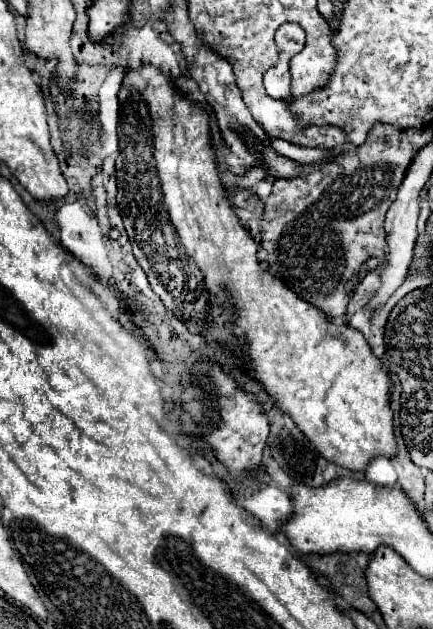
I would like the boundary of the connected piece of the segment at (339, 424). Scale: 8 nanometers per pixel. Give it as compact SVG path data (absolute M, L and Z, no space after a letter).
M145 65L139 67L137 71L129 71L121 91L119 91L119 155L117 155L117 205L123 215L135 215L135 231L131 231L131 227L125 227L129 239L131 239L131 247L135 253L135 259L139 261L139 265L143 267L143 271L149 277L151 289L161 297L161 301L165 303L165 307L169 311L173 311L187 327L191 333L201 333L211 337L213 341L223 341L225 345L231 345L233 341L237 341L235 333L237 329L241 329L247 337L247 347L243 347L243 353L249 357L249 373L251 377L255 377L257 381L261 381L261 385L267 389L267 393L277 401L277 407L281 407L283 411L287 411L293 421L297 423L297 427L307 435L307 439L315 445L315 449L319 449L319 453L325 459L331 459L331 463L335 463L337 467L343 467L347 471L353 473L365 473L367 465L371 459L375 457L395 457L397 455L397 439L393 435L393 411L391 411L391 377L387 373L383 373L383 365L377 357L373 357L365 337L349 327L349 325L333 325L331 319L327 319L325 315L321 315L313 305L309 305L307 301L299 299L289 287L285 287L277 277L273 277L269 271L259 269L259 259L257 259L257 251L259 251L259 243L255 243L249 235L249 231L245 231L239 225L239 219L235 217L233 209L231 209L231 201L227 197L227 193L221 187L219 175L217 175L217 163L215 163L215 151L211 147L211 137L209 137L209 115L199 109L195 103L187 101L177 89L175 85L155 67Z

